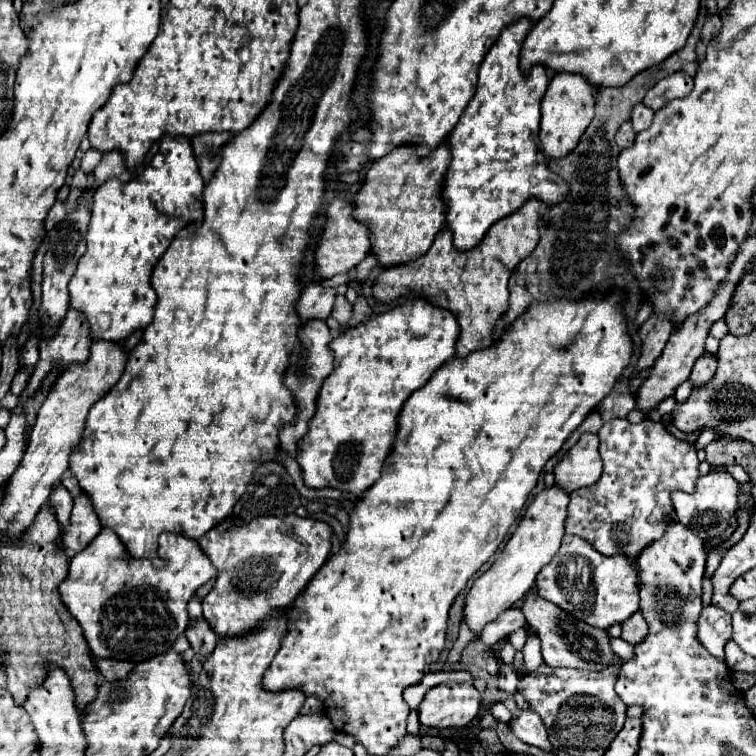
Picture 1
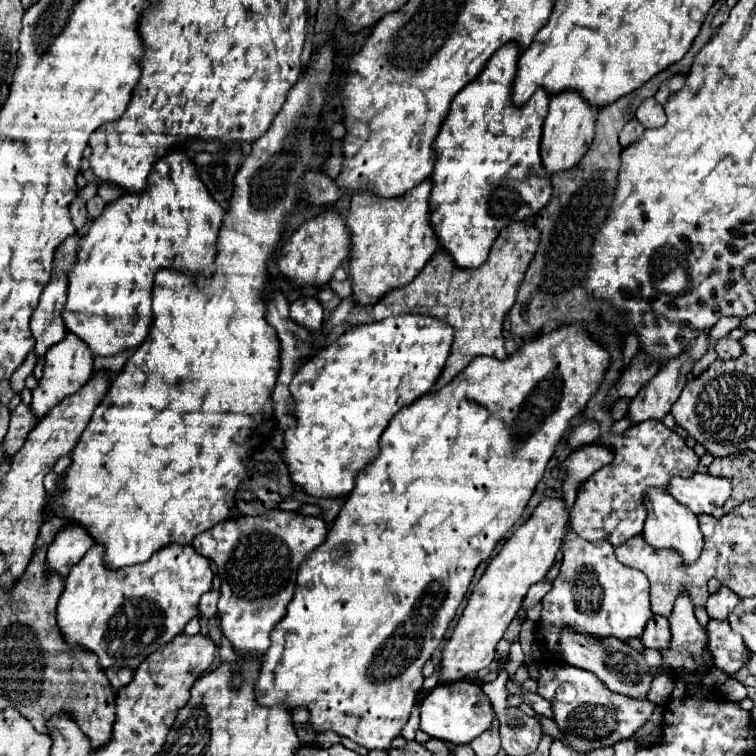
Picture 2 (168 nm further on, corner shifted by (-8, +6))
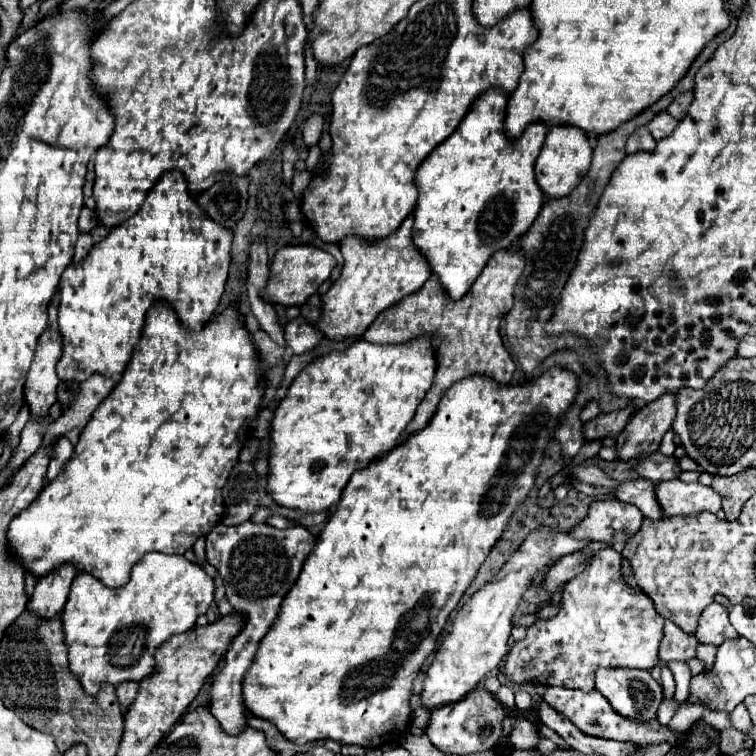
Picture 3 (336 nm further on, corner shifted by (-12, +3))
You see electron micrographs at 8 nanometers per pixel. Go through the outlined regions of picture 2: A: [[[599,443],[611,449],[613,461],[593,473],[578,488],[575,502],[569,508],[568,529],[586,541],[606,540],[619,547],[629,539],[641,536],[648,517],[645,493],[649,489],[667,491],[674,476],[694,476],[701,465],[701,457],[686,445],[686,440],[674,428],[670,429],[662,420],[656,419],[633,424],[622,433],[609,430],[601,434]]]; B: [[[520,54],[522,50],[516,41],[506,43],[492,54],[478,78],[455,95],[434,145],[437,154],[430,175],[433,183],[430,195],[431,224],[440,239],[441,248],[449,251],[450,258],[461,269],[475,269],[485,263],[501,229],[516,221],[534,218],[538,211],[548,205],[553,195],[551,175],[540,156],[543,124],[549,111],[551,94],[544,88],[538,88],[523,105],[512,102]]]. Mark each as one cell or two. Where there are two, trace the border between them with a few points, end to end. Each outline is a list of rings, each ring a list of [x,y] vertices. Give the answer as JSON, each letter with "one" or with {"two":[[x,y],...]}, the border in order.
{"A":"one","B":"one"}

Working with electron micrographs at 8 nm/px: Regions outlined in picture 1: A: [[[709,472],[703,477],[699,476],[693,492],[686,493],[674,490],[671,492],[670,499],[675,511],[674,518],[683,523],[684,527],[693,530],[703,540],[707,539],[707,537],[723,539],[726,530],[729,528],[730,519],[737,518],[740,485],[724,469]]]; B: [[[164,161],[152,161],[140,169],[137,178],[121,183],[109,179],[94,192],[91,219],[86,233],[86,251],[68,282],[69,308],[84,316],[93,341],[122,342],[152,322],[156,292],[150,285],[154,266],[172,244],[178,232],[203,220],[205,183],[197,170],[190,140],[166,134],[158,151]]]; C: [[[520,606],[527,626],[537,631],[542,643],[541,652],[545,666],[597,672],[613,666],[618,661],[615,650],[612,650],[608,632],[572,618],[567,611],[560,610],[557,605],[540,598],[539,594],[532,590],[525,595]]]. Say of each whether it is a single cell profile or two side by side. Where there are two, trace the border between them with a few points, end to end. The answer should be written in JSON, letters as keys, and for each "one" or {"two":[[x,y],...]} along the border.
{"A":"one","B":"one","C":"one"}

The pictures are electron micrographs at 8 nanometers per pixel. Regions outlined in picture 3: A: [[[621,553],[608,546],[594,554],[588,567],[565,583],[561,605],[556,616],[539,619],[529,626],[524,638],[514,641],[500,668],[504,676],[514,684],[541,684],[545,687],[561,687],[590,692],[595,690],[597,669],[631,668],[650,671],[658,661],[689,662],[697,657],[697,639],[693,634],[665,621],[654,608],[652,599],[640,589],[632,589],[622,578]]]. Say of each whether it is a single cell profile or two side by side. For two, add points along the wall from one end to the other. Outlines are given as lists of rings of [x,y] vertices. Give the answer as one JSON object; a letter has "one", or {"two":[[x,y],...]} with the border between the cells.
{"A":{"two":[[665,621],[658,648],[660,660]]}}

